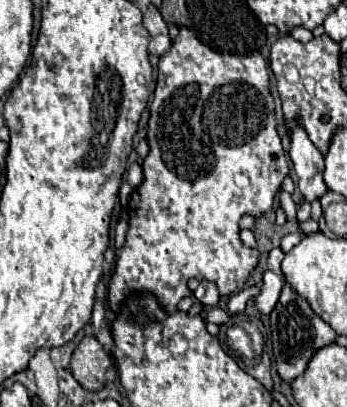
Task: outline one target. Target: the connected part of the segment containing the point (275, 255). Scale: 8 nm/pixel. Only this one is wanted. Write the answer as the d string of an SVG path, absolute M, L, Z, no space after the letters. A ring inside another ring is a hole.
M274 247L274 249L268 253L268 269L274 271L276 275L280 275L280 277L284 277L282 271L280 271L280 263L282 263L284 255L286 255L286 253L284 253L280 247Z

